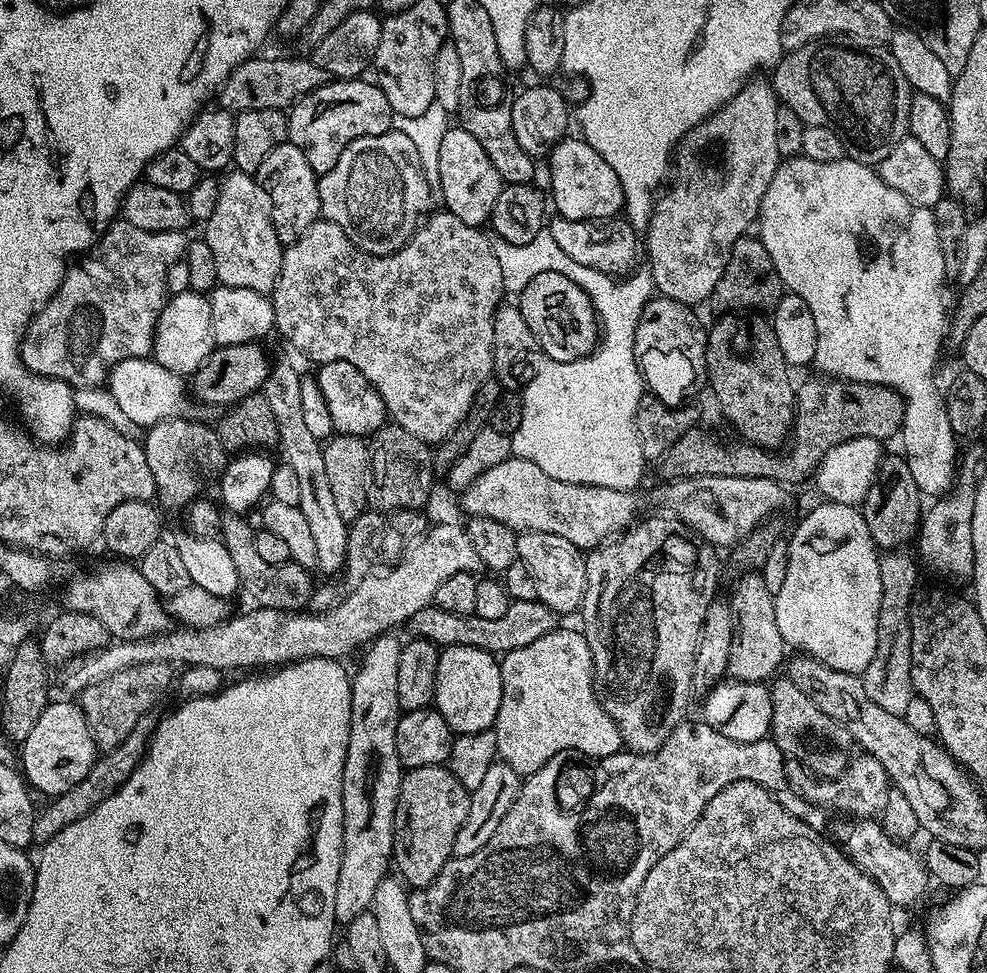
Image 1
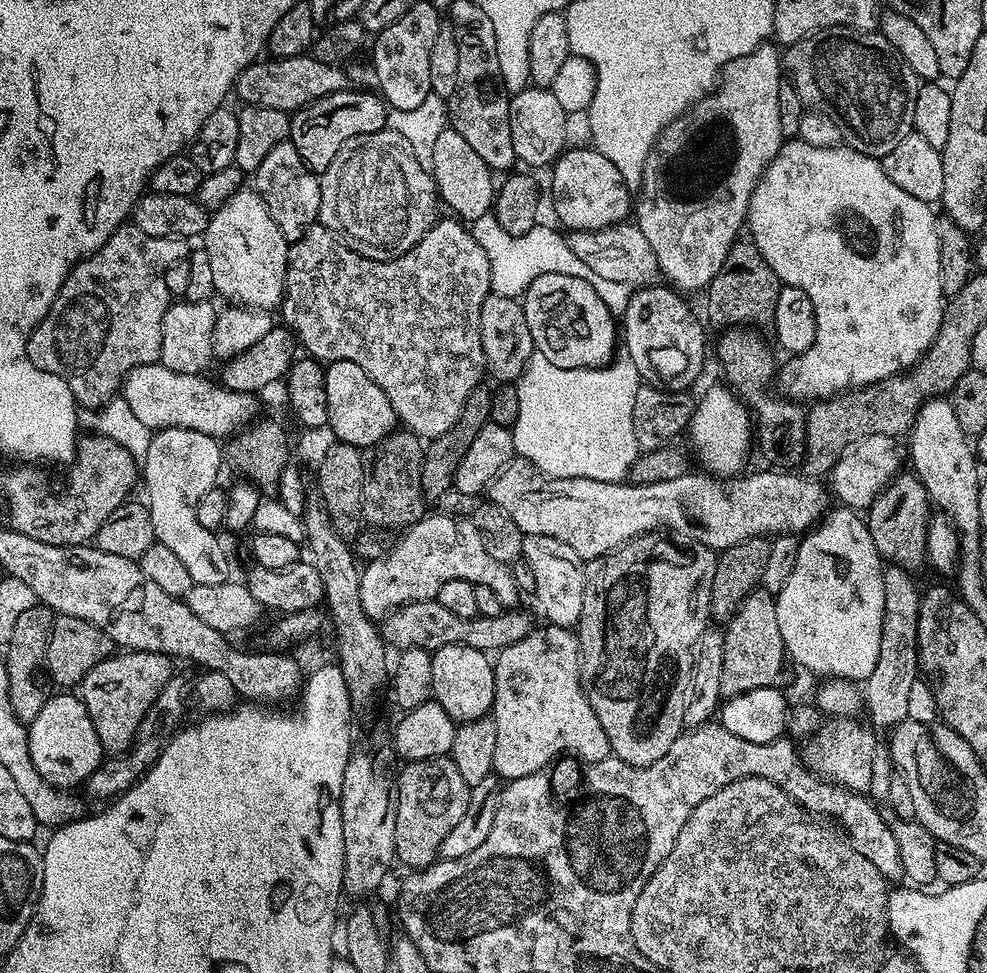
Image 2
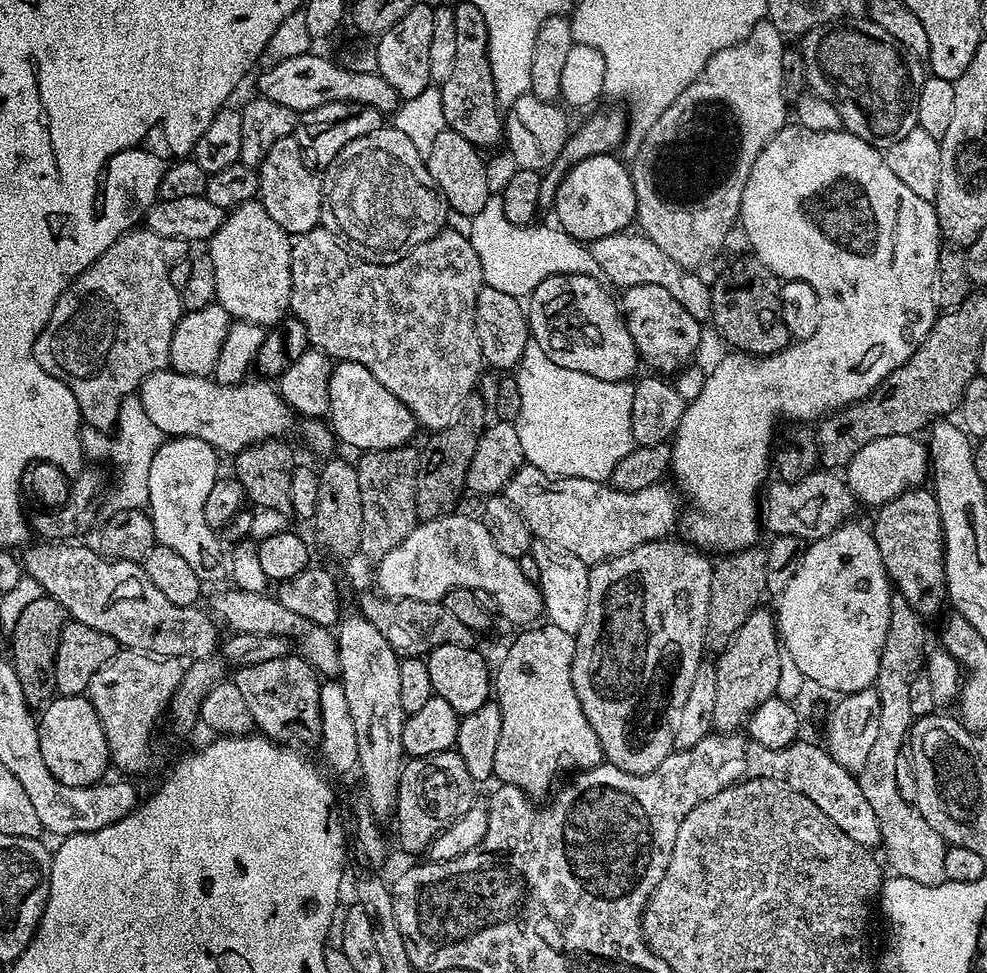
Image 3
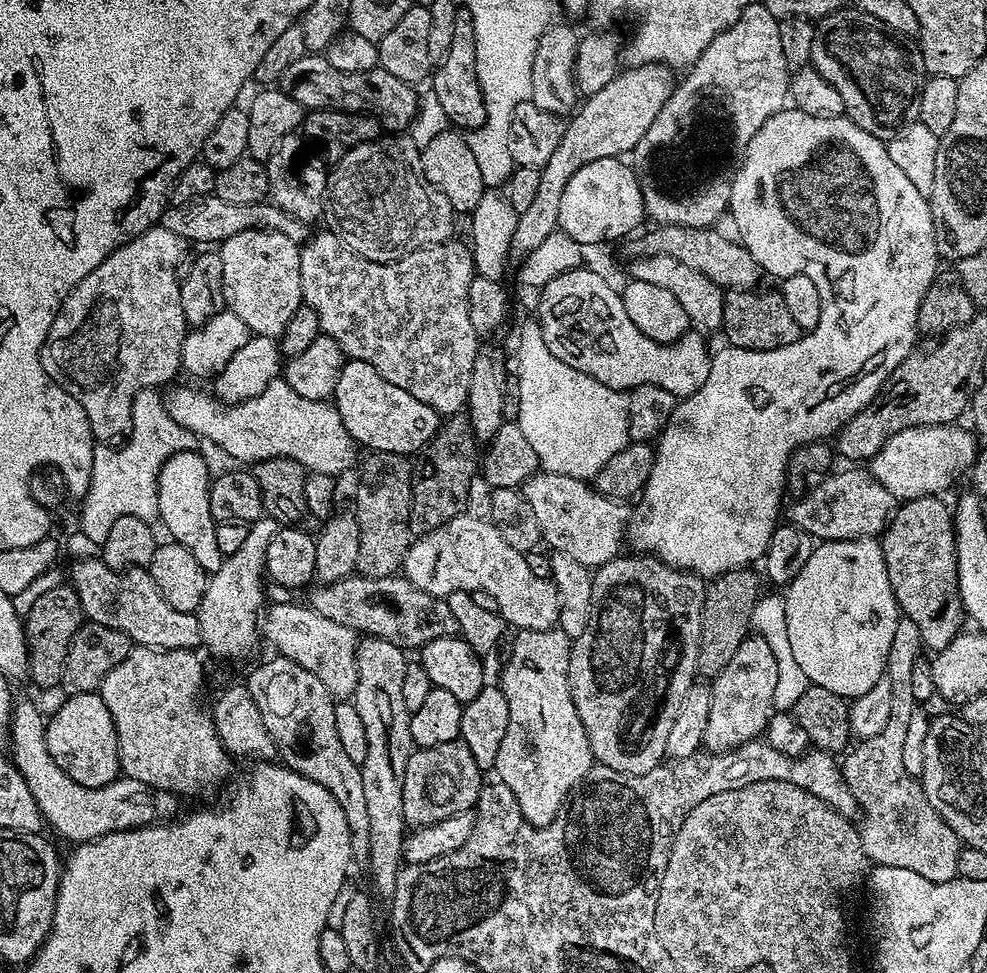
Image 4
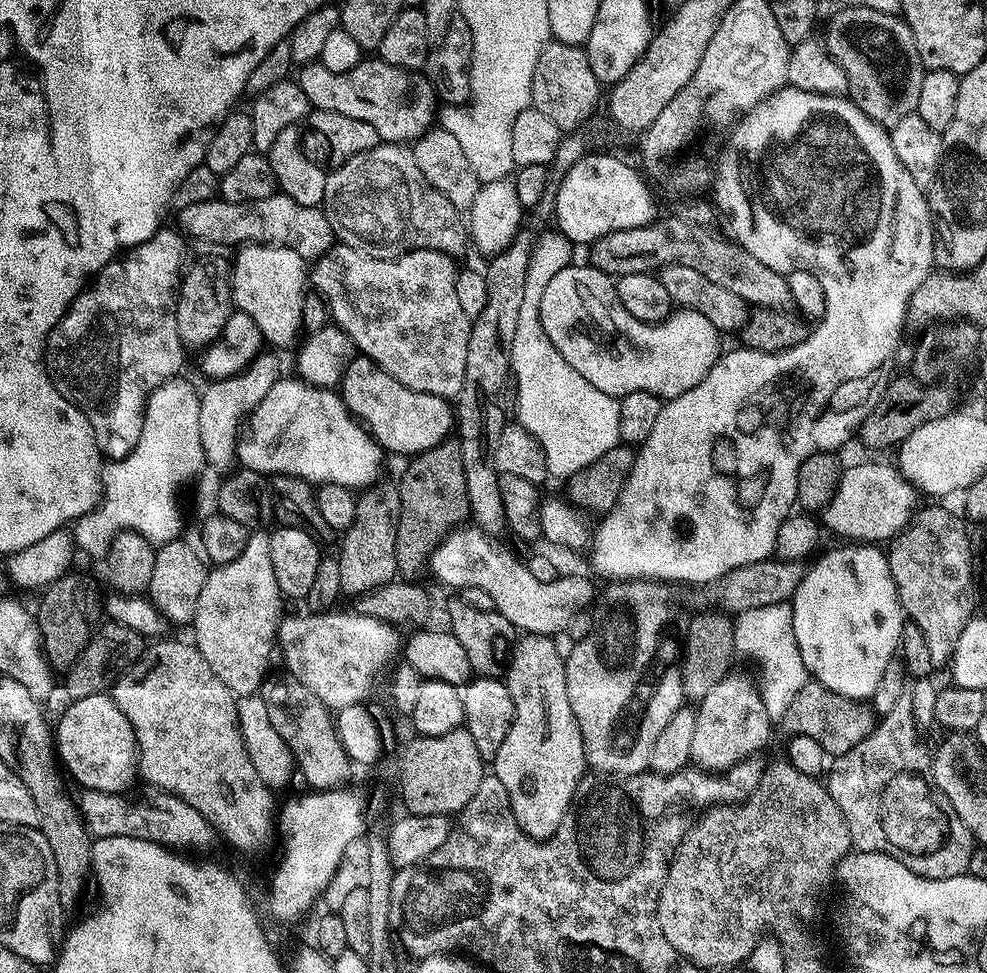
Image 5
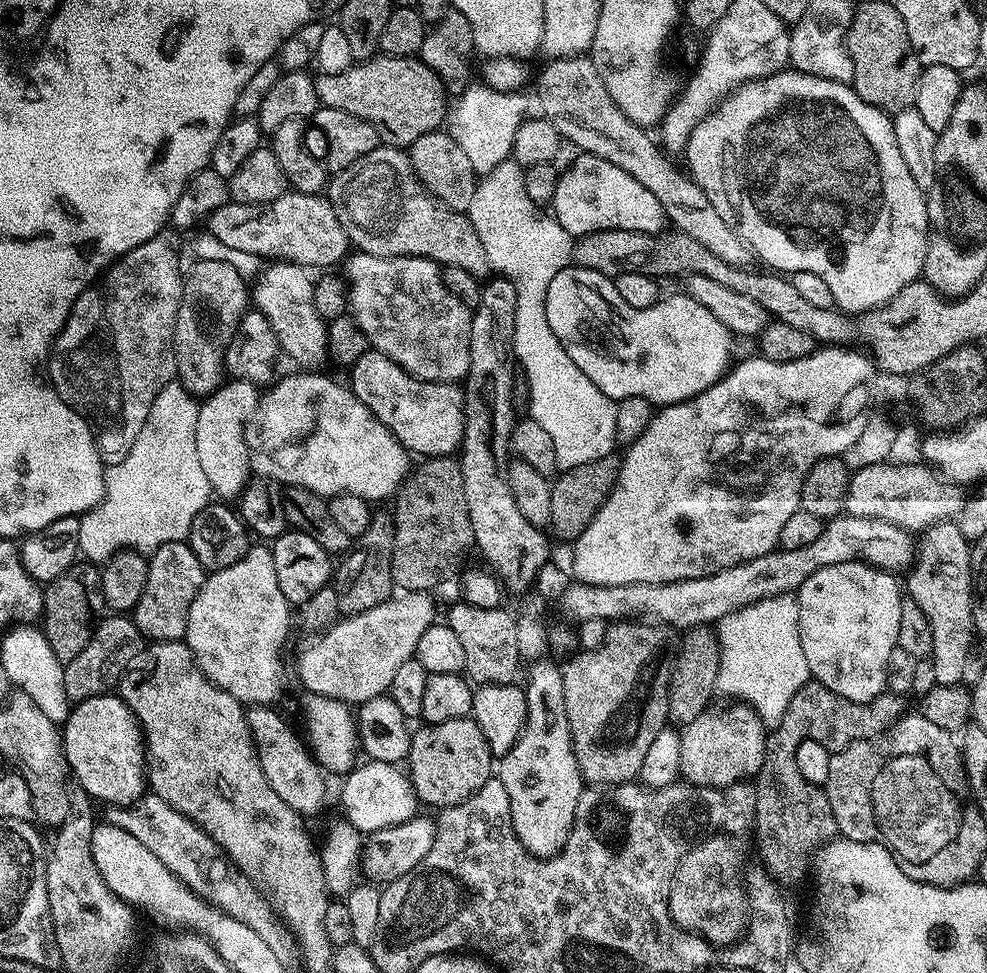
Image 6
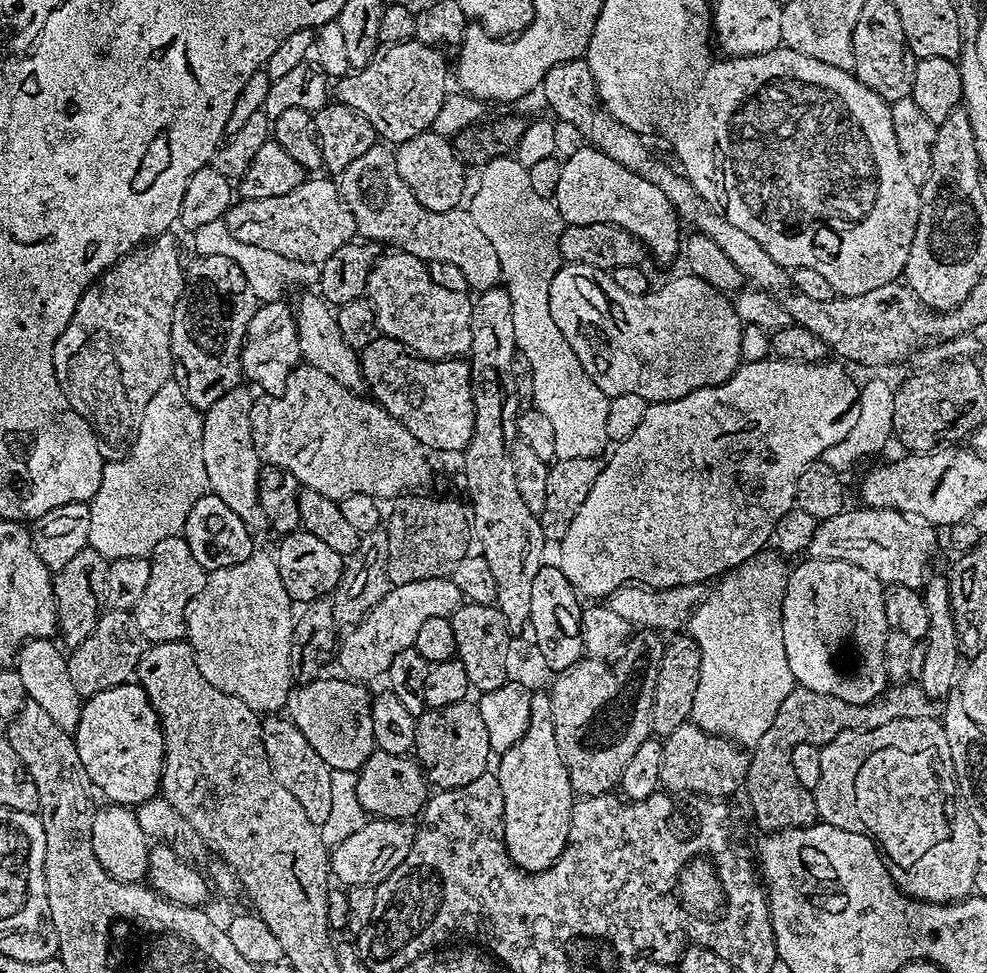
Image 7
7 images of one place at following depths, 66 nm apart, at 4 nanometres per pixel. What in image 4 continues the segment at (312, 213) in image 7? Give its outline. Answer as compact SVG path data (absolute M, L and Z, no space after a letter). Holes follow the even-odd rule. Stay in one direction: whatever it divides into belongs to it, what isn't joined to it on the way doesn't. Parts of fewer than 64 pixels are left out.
M215 194L194 198L190 202L182 202L181 204L169 203L161 214L158 224L159 227L178 234L178 238L182 238L185 242L192 243L193 240L196 244L204 244L200 246L219 245L226 238L251 228L270 228L274 232L286 234L286 238L300 242L305 239L304 228L306 228L305 221L287 216L282 209L277 208L271 202L251 204L250 206L234 206L234 202L222 202L222 198L218 198Z

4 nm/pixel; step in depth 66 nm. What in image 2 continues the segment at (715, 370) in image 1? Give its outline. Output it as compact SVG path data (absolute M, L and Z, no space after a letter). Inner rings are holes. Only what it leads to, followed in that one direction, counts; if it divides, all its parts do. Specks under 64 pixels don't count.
M726 328L719 333L720 341L716 344L716 356L724 363L724 376L733 392L744 401L749 409L754 410L754 436L758 448L764 451L768 460L773 460L780 470L796 470L803 465L806 454L806 422L805 409L797 401L787 398L768 400L764 391L768 383L778 376L778 360L772 353L773 345L763 340L761 333L754 328Z

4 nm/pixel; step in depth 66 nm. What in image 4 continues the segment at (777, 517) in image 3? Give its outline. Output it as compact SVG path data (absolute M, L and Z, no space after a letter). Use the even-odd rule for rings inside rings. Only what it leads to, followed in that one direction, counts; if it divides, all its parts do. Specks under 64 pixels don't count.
M833 471L803 496L793 499L791 523L806 530L817 541L858 540L883 533L894 508L894 499L867 471Z

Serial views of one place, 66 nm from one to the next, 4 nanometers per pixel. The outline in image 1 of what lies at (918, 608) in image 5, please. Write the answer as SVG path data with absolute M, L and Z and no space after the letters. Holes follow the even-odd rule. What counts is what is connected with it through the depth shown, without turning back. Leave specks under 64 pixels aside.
M888 454L883 457L877 470L876 480L870 486L862 505L866 526L870 526L870 534L874 538L877 549L880 550L903 549L907 545L904 543L908 539L909 543L920 531L922 488L914 482L911 463L903 455L900 456Z

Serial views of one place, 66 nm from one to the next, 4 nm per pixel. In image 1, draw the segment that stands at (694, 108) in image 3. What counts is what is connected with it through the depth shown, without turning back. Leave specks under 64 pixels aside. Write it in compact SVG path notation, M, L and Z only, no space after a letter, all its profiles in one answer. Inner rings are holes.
M753 79L751 82L744 85L739 94L734 98L730 98L724 104L720 111L708 116L701 124L695 124L685 136L682 137L679 144L676 145L674 153L674 167L670 172L670 183L663 189L662 195L652 205L652 217L648 220L646 235L648 235L648 260L650 271L652 274L652 282L655 291L661 296L670 298L674 302L682 302L689 306L697 306L703 302L707 296L711 297L716 291L718 282L722 278L722 274L726 270L726 266L732 257L734 250L734 242L738 242L738 238L742 238L749 231L748 228L757 223L760 215L760 207L762 206L762 198L766 194L766 186L770 186L770 182L776 173L776 167L781 162L782 157L778 152L777 147L777 115L780 104L776 99L776 91L773 90L771 83Z

